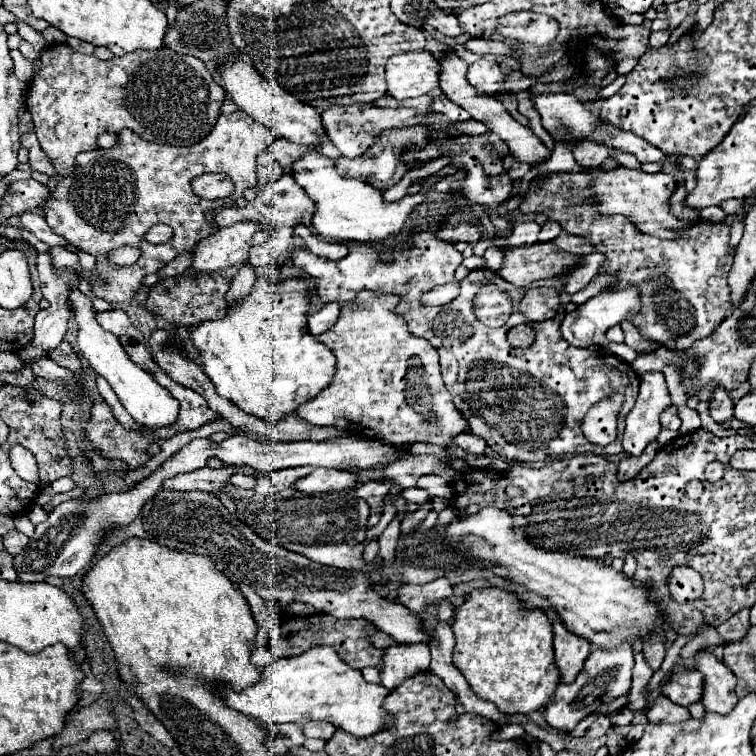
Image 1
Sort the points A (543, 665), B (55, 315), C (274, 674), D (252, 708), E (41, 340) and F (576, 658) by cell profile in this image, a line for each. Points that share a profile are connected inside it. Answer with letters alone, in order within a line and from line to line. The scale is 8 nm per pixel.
A
B E
C D
F

